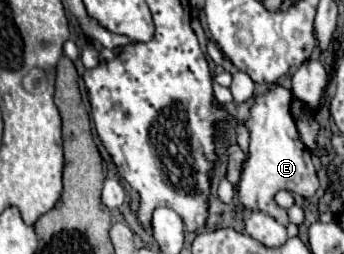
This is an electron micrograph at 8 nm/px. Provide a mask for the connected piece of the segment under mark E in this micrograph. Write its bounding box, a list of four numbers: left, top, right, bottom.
[237,85,319,225]

